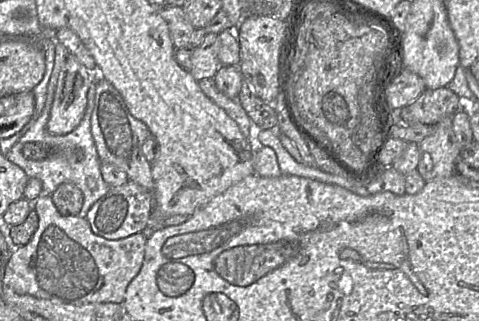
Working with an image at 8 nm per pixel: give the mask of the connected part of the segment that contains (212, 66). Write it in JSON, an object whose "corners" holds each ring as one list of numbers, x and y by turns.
{"corners":[[207,34,189,60,189,72,198,82,201,79,213,79,219,67,220,39,219,34]]}

